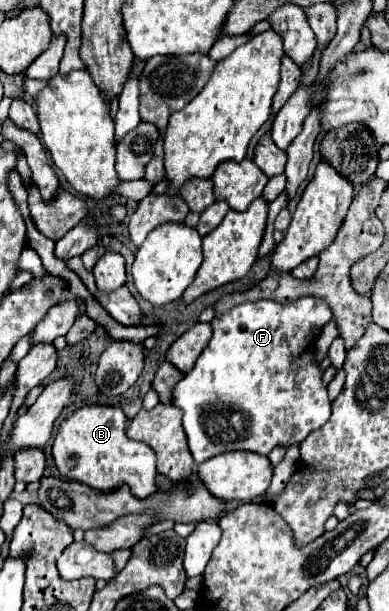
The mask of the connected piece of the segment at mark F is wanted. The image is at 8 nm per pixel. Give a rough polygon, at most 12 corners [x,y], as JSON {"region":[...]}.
{"region":[[324,299],[246,301],[172,389],[196,463],[332,413]]}

